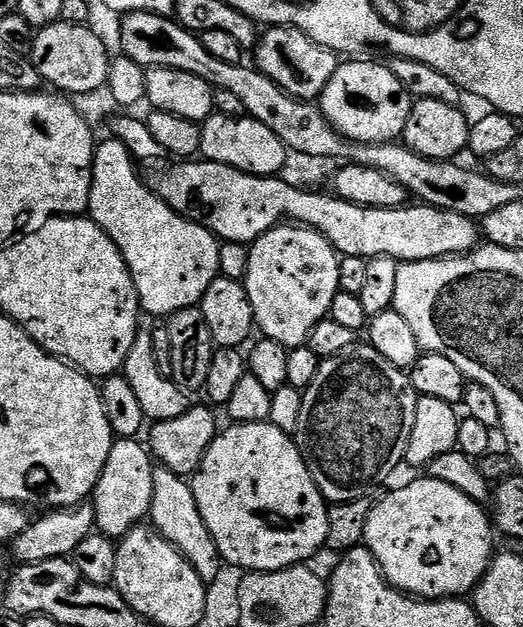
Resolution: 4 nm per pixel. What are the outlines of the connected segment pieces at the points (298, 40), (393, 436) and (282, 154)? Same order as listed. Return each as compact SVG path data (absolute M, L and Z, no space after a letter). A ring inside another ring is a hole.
M272 26L268 32L259 37L254 49L255 67L260 69L270 82L274 82L286 94L290 94L295 100L319 101L322 90L326 90L326 84L330 78L334 78L338 67L337 53L331 52L326 46L316 44L314 38L302 34L297 28L281 28Z
M353 346L336 356L321 359L314 382L303 389L301 413L294 433L296 448L302 454L318 490L325 501L344 504L357 499L363 488L380 480L391 468L405 463L404 455L410 442L410 430L414 430L414 410L418 394L412 385L412 377L405 369L394 366L370 346Z
M213 114L200 124L199 155L210 162L218 162L222 166L230 166L234 170L242 170L255 176L276 176L290 159L288 147L270 130L270 126L262 126L253 116L222 116Z

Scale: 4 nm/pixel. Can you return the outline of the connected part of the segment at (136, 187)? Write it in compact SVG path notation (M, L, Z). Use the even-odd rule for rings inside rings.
M115 138L101 139L92 158L92 189L90 190L91 200L88 203L87 215L94 221L103 232L108 233L108 237L114 241L116 248L122 254L122 258L126 262L126 266L132 275L132 281L136 287L136 293L140 299L140 307L145 313L148 312L152 316L161 316L167 318L173 316L178 310L183 308L195 308L203 300L206 290L220 276L220 245L221 241L212 235L209 228L203 224L193 224L191 220L187 220L184 216L179 216L170 205L158 199L148 188L147 183L142 182L142 176L136 173L138 168L137 161L133 160L131 154L128 153L128 147L122 141Z

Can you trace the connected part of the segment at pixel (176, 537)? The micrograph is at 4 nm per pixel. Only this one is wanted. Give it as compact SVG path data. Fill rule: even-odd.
M163 466L153 467L152 477L154 478L154 498L148 511L151 527L170 542L170 546L178 549L198 570L198 578L206 582L212 582L220 576L222 561L220 551L214 542L214 534L206 530L206 522L202 522L202 510L198 510L198 502L192 493L192 485L185 477L174 474L169 468Z

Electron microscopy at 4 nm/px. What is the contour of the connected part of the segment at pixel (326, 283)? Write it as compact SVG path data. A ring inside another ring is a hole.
M285 222L271 228L256 239L248 250L248 269L243 278L244 289L250 298L252 318L259 335L265 340L278 342L286 349L307 345L318 322L328 316L330 306L340 290L340 253L322 234L304 224Z

